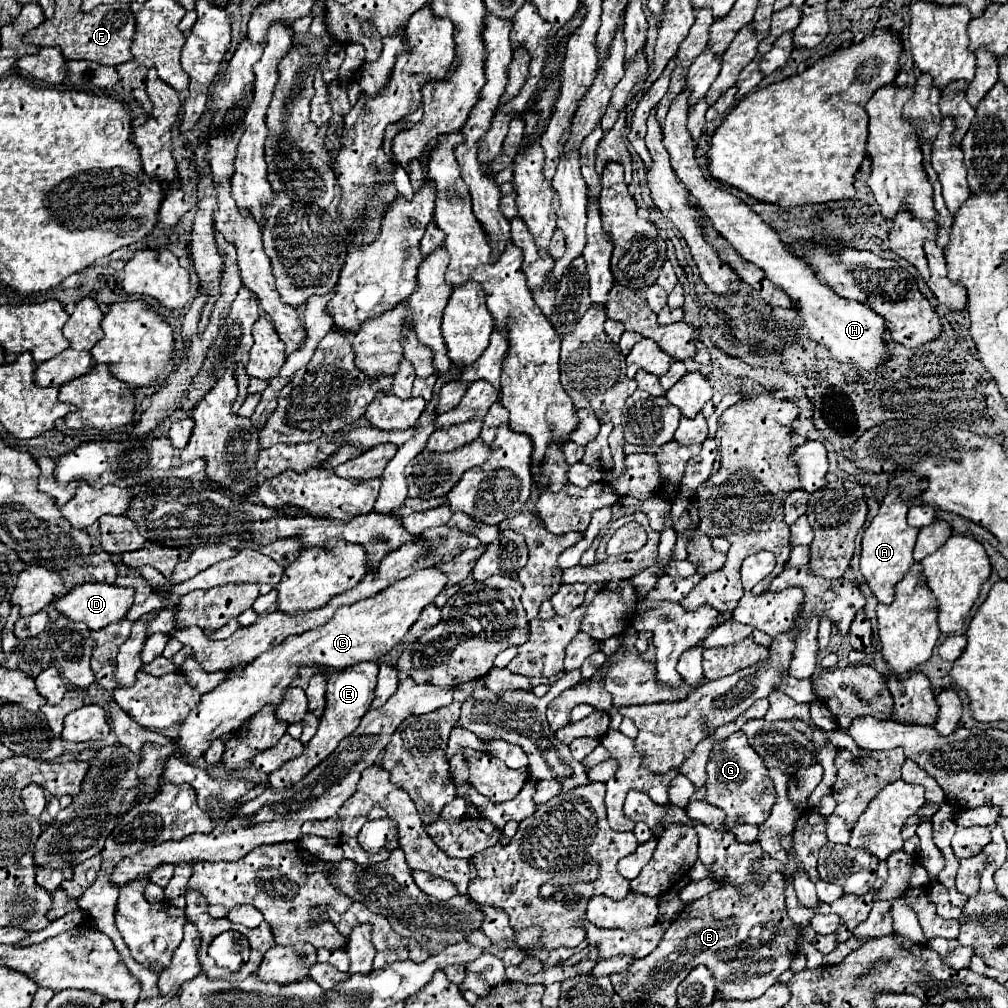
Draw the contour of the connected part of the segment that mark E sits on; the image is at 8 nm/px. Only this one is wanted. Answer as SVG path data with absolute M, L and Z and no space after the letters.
M369 661L369 663L359 663L359 665L343 669L343 671L335 671L327 677L327 707L325 707L325 715L319 723L317 735L305 745L301 757L287 761L283 765L283 769L269 775L269 785L273 789L287 789L287 787L295 785L297 781L301 781L311 769L315 769L315 765L325 761L337 749L337 745L341 743L343 737L351 735L359 727L359 721L371 707L371 701L375 695L377 669L379 669L377 663Z

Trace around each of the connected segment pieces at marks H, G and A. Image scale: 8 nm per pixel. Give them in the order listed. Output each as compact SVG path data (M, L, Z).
M685 89L679 93L679 97L673 99L663 123L663 145L671 157L671 165L679 181L687 187L691 197L711 219L713 227L719 229L719 235L725 237L745 261L761 267L767 273L767 279L779 285L795 301L799 317L803 319L803 325L809 329L809 337L813 341L825 345L837 361L853 361L857 365L859 375L873 373L879 367L879 363L889 357L885 351L887 331L883 327L883 317L871 313L871 309L863 303L849 301L833 293L831 287L823 285L815 277L813 269L807 263L803 263L803 259L791 257L791 251L781 243L779 235L769 225L765 225L753 209L749 209L743 201L739 201L725 189L715 187L709 179L705 179L695 161L695 143L691 139L691 133L687 131L687 109L689 101Z
M737 731L727 741L719 741L715 745L715 751L711 751L709 763L707 763L707 803L725 809L727 813L727 827L733 829L739 823L751 823L761 825L771 815L771 807L777 801L777 793L773 787L773 781L769 777L767 767L763 765L763 759L755 753L755 749L747 743L745 733Z
M891 487L885 499L881 501L881 509L877 517L871 521L871 525L863 533L861 541L861 573L871 587L873 595L879 599L879 603L887 605L895 599L895 585L903 579L903 575L909 571L913 561L913 547L919 529L907 525L907 503L901 499L901 489Z

